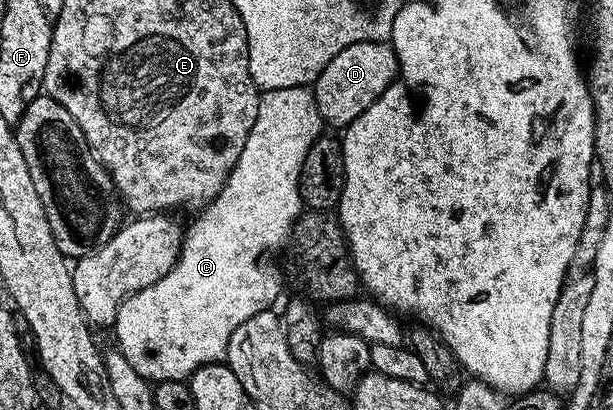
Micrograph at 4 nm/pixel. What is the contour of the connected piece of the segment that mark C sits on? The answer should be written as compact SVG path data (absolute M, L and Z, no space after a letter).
M308 87L261 92L259 114L255 118L255 126L251 126L251 130L247 134L247 142L243 146L243 154L239 154L239 162L235 162L231 174L226 178L225 185L219 190L217 197L200 209L199 215L201 217L190 228L187 228L181 241L181 253L177 255L177 261L171 266L167 274L163 274L163 278L159 278L159 282L155 282L143 290L131 294L121 303L121 309L117 311L117 323L115 325L115 331L117 331L116 347L127 358L127 362L131 362L131 366L144 380L150 382L160 382L162 380L188 381L195 370L199 370L208 364L222 363L227 357L227 346L231 342L231 334L235 334L235 330L239 330L239 326L243 326L243 322L247 322L247 318L251 318L257 312L270 311L274 307L273 303L276 302L277 295L281 292L281 280L277 277L276 266L269 261L269 255L284 240L286 243L290 239L293 225L297 223L297 218L303 211L301 203L301 167L303 166L303 158L310 146L317 141L318 136L322 135L322 132L323 121L319 110L315 106L312 91Z

